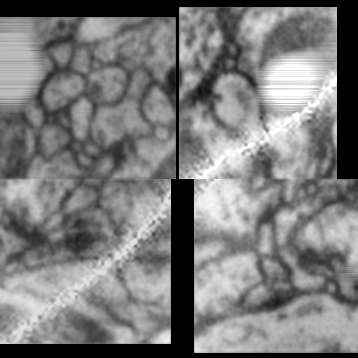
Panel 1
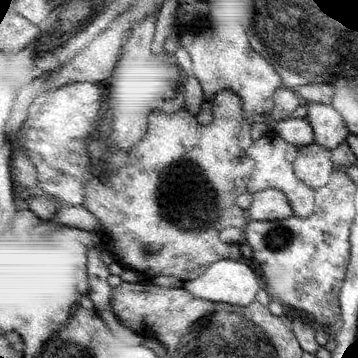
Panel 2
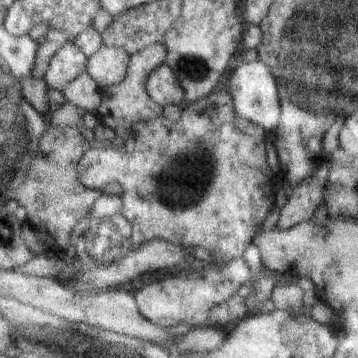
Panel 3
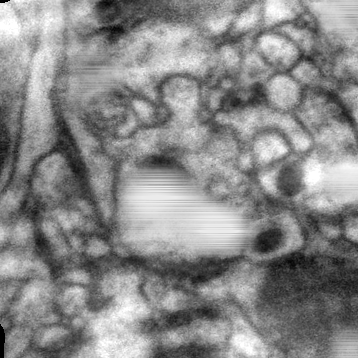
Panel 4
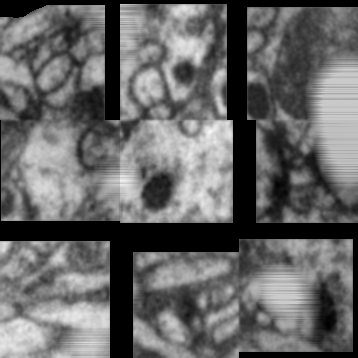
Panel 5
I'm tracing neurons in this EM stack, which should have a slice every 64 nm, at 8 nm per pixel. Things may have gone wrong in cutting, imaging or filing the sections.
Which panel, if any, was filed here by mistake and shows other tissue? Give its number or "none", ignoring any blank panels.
none

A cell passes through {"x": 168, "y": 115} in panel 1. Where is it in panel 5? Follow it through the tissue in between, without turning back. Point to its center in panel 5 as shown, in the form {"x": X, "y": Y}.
{"x": 150, "y": 87}

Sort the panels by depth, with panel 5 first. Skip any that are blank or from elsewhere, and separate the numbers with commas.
5, 4, 3, 2, 1

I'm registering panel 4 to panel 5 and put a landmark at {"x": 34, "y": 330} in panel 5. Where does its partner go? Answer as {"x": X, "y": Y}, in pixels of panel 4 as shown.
{"x": 20, "y": 66}

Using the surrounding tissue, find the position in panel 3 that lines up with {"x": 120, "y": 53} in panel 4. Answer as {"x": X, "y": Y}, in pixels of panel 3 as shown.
{"x": 47, "y": 222}

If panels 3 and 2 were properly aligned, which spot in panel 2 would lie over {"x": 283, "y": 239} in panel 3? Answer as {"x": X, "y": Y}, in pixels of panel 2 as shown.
{"x": 81, "y": 251}

